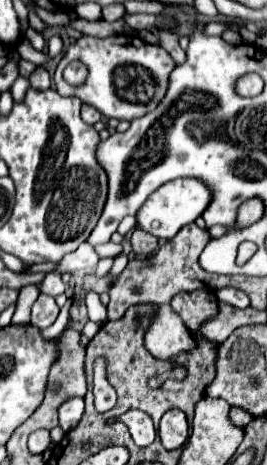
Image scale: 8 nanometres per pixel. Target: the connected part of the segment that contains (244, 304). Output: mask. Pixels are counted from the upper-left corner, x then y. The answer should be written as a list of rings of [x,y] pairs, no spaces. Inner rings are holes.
[[[221,287],[221,289],[215,291],[215,295],[217,295],[221,301],[231,303],[231,305],[235,305],[235,307],[240,309],[247,308],[250,305],[247,293],[239,291],[239,289],[235,289],[235,287]]]

